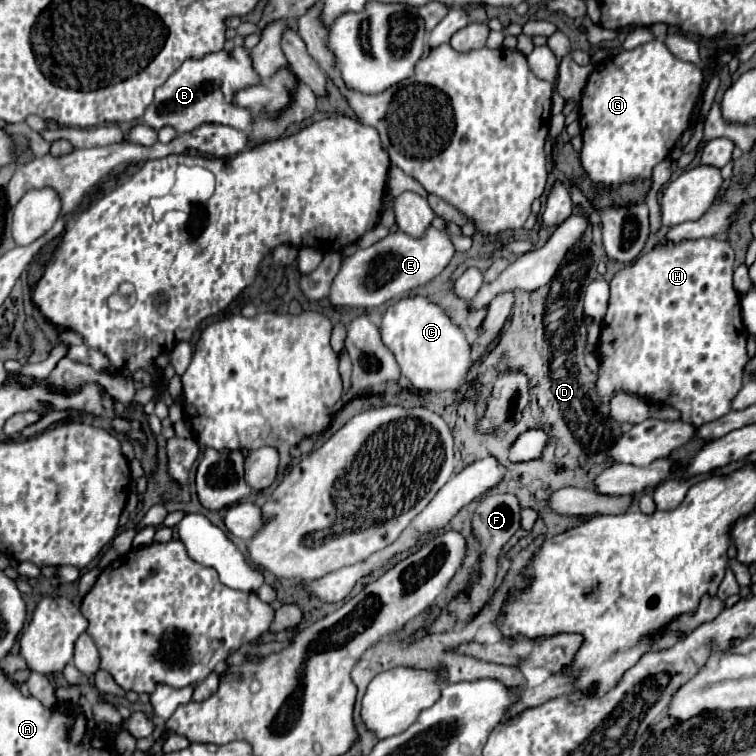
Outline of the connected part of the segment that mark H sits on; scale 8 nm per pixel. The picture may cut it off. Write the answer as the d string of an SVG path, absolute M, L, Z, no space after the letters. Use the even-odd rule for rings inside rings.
M684 239L680 243L658 243L652 251L640 255L632 265L624 267L622 271L618 271L612 281L610 281L610 305L608 311L604 315L602 321L602 333L600 333L600 343L598 343L598 373L596 373L596 383L594 383L594 393L598 395L600 401L610 403L610 399L624 391L630 395L638 395L642 399L646 399L648 403L664 403L670 405L674 409L680 411L682 421L694 427L700 427L704 423L716 421L718 417L726 415L730 411L730 403L736 397L736 393L742 387L742 371L744 365L748 363L748 355L746 355L746 339L748 339L748 329L742 323L740 317L740 297L734 289L732 283L732 273L734 273L734 249L730 247L728 241L720 241L720 239Z

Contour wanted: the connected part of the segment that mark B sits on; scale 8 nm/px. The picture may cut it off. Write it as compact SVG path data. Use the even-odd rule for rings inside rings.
M234 47L232 53L218 51L204 59L186 59L180 69L176 69L164 85L156 89L154 103L142 115L142 125L152 129L162 129L164 125L174 127L178 133L190 133L204 123L222 123L246 131L250 127L250 111L232 105L232 95L238 89L258 83L260 77L254 73L250 55L244 47Z

